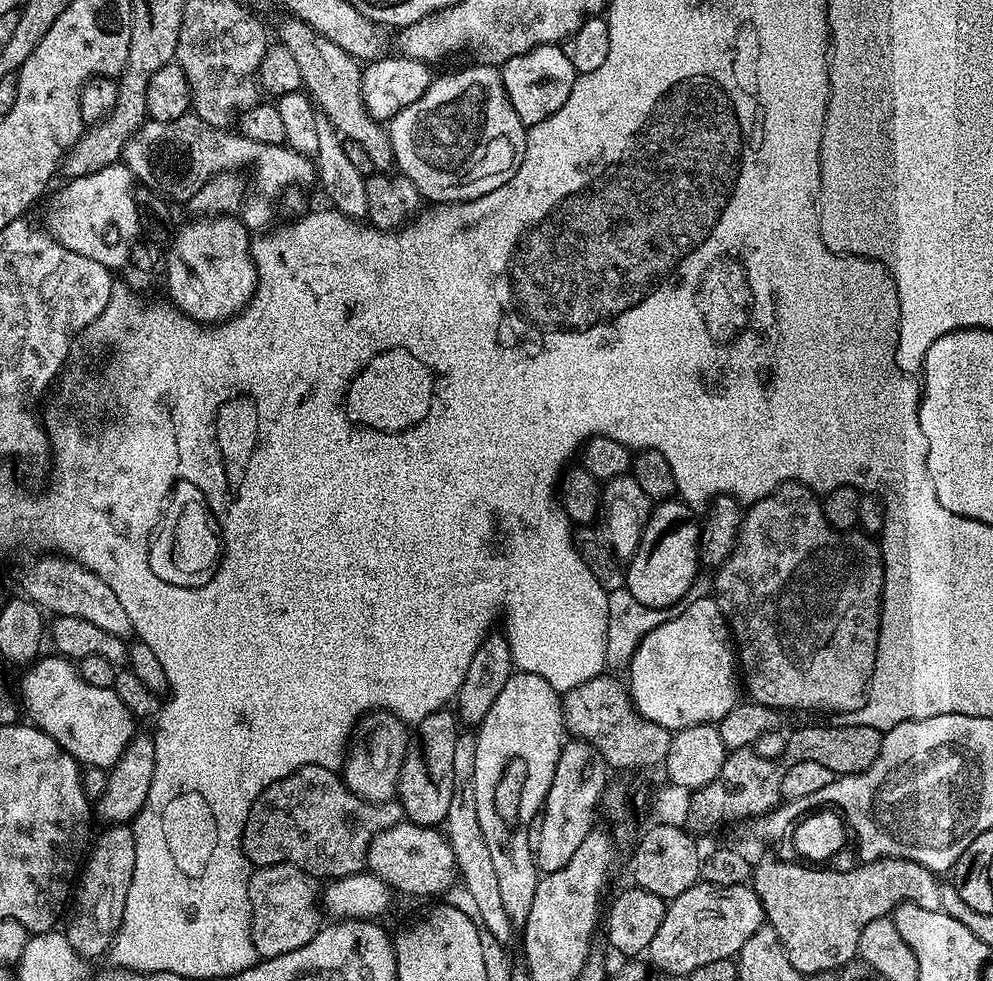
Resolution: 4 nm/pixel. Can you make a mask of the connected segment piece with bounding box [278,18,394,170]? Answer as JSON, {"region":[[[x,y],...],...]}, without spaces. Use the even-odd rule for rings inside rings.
{"region":[[[284,18],[280,24],[279,43],[286,46],[298,61],[298,70],[302,70],[303,89],[311,96],[319,111],[330,118],[330,122],[345,141],[357,144],[368,155],[373,169],[388,170],[393,167],[392,143],[388,137],[385,125],[375,120],[366,110],[362,98],[361,61],[355,60],[342,46],[334,46],[330,38],[318,34],[306,22],[295,18]],[[389,167],[389,168],[388,168]]]}

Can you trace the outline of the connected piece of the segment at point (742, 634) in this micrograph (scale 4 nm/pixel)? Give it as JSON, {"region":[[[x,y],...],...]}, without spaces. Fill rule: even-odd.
{"region":[[[789,482],[787,484],[779,484],[769,496],[763,496],[761,500],[749,503],[746,511],[743,513],[740,521],[740,533],[736,535],[736,544],[732,548],[732,552],[724,559],[723,564],[719,565],[714,572],[714,597],[728,626],[731,628],[731,634],[735,643],[738,645],[738,664],[742,669],[742,684],[753,701],[758,704],[764,704],[768,708],[783,710],[783,708],[829,708],[832,712],[843,714],[845,712],[855,712],[857,708],[864,705],[864,699],[868,697],[868,686],[872,683],[872,671],[876,665],[876,651],[878,650],[878,638],[880,637],[880,595],[884,589],[884,563],[880,557],[880,545],[871,535],[865,534],[859,530],[849,530],[846,532],[837,532],[828,524],[828,519],[824,517],[824,509],[821,501],[818,499],[817,493],[804,484]]]}

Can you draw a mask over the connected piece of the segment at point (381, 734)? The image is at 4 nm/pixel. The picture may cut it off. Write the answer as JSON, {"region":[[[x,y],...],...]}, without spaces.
{"region":[[[373,710],[360,717],[346,748],[342,779],[354,794],[363,800],[387,802],[396,796],[396,777],[400,774],[400,761],[404,758],[405,745],[400,744],[400,731],[406,725],[393,712]]]}

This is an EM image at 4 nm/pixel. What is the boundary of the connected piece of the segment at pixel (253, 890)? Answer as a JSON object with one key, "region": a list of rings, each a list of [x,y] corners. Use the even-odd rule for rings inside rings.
{"region":[[[293,864],[256,868],[248,878],[252,907],[252,941],[257,957],[290,954],[314,938],[322,927],[322,884],[315,876]]]}

